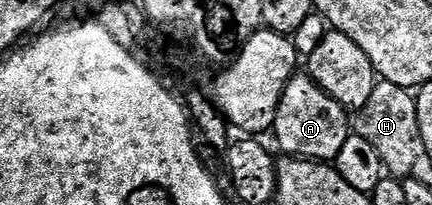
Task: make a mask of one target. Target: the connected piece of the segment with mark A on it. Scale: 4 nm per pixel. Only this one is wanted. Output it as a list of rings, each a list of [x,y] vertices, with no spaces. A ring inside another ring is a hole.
[[[307,73],[294,74],[283,89],[283,97],[277,106],[271,135],[277,138],[286,156],[314,161],[336,160],[343,141],[351,134],[351,119],[346,108],[339,105]]]

